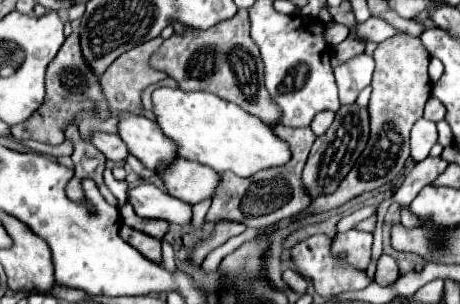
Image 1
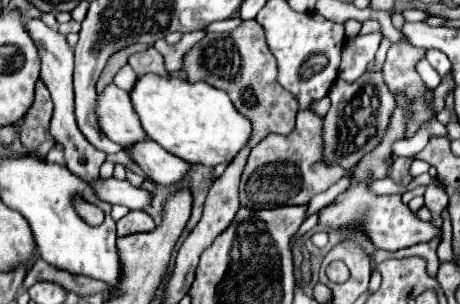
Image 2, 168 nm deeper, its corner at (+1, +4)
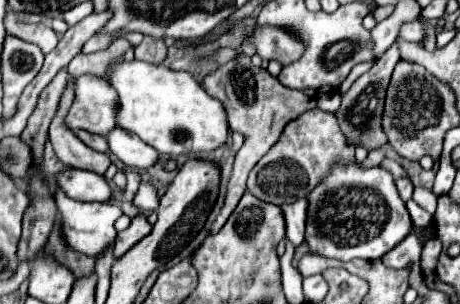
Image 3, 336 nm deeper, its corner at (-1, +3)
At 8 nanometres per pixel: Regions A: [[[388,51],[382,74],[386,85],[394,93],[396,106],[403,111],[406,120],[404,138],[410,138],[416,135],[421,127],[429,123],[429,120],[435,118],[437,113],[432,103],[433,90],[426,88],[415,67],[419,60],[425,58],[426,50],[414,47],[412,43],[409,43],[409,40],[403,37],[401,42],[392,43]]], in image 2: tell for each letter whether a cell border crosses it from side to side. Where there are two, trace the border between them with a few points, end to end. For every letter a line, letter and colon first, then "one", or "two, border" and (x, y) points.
A: two, border (426, 88), (416, 97), (411, 97), (402, 91), (397, 91), (394, 94)

